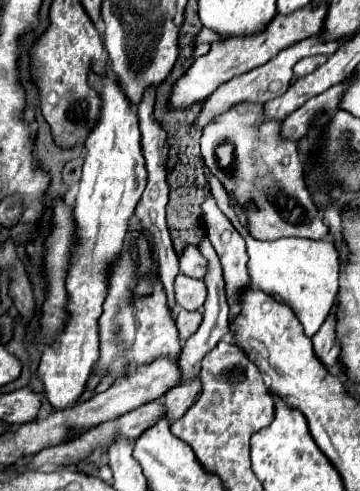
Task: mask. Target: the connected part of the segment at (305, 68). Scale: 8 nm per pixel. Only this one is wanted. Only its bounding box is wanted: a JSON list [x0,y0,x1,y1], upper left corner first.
[294,55,328,77]

